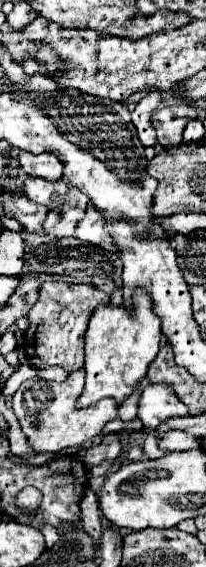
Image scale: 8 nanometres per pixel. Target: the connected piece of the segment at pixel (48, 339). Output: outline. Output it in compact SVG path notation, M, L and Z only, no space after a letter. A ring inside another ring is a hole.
M44 282L38 302L28 314L30 326L24 332L24 350L30 366L48 368L62 366L66 372L74 372L84 366L84 332L88 320L98 304L108 304L110 296L90 284L66 284Z

